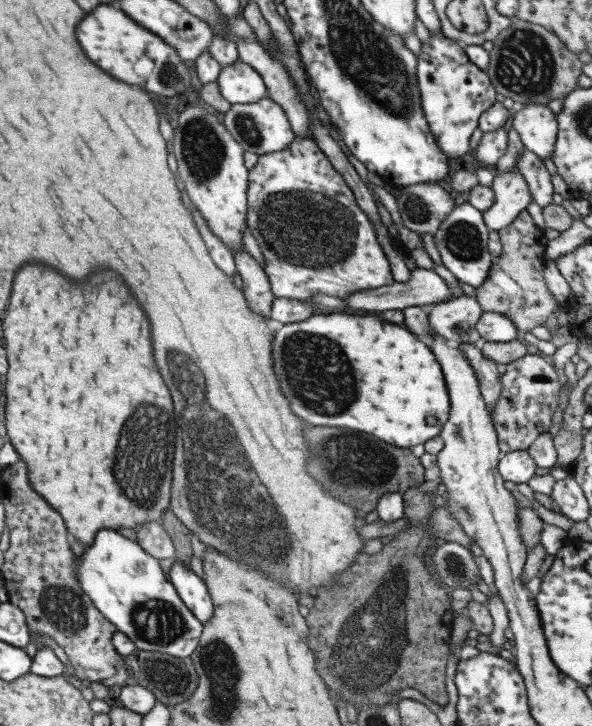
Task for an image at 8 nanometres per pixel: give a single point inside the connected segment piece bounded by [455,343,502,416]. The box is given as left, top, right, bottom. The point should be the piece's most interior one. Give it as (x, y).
(487, 372)

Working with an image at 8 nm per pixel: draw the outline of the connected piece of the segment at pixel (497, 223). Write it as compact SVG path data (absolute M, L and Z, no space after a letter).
M513 169L507 173L494 173L490 188L494 192L494 201L482 212L482 221L488 230L509 228L514 218L532 201L527 183Z

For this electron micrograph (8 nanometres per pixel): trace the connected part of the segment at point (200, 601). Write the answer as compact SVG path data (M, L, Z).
M175 560L167 578L174 586L183 604L203 624L213 612L212 602L202 578L198 578L185 563Z

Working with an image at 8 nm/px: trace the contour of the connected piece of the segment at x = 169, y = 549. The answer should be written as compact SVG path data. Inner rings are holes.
M157 522L141 524L139 528L135 528L134 532L134 542L153 558L157 560L173 558L173 544L160 524L157 524Z

